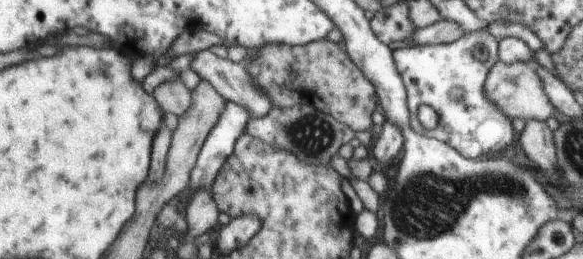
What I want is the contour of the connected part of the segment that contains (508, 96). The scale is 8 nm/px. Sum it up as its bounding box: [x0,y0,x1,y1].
[484,60,554,122]

